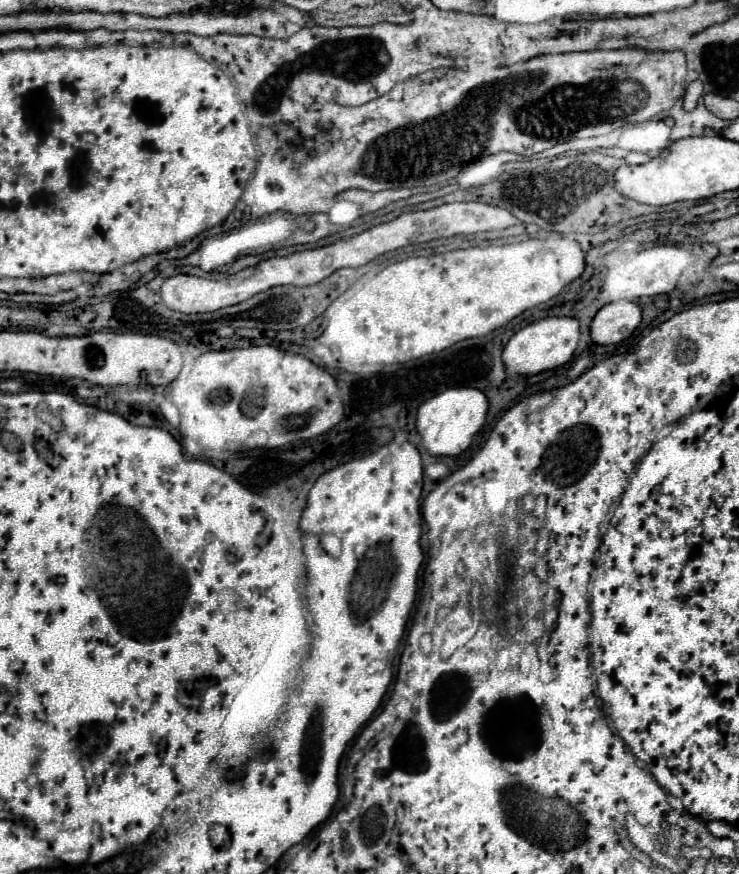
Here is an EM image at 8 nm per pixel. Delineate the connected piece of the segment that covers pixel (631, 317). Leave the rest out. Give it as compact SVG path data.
M620 300L606 304L598 310L590 324L590 338L594 344L618 344L626 340L642 320L642 312L638 304Z

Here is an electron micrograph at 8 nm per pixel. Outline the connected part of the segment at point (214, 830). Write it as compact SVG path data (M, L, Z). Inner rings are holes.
M212 824L208 832L210 835L210 844L216 848L228 848L230 846L230 834L227 828L222 825Z

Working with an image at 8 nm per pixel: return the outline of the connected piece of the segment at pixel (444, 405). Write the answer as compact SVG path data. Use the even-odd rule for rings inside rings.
M448 388L446 392L426 400L418 408L416 430L422 438L424 448L432 456L458 456L468 448L476 432L484 426L488 412L486 396L476 388Z

